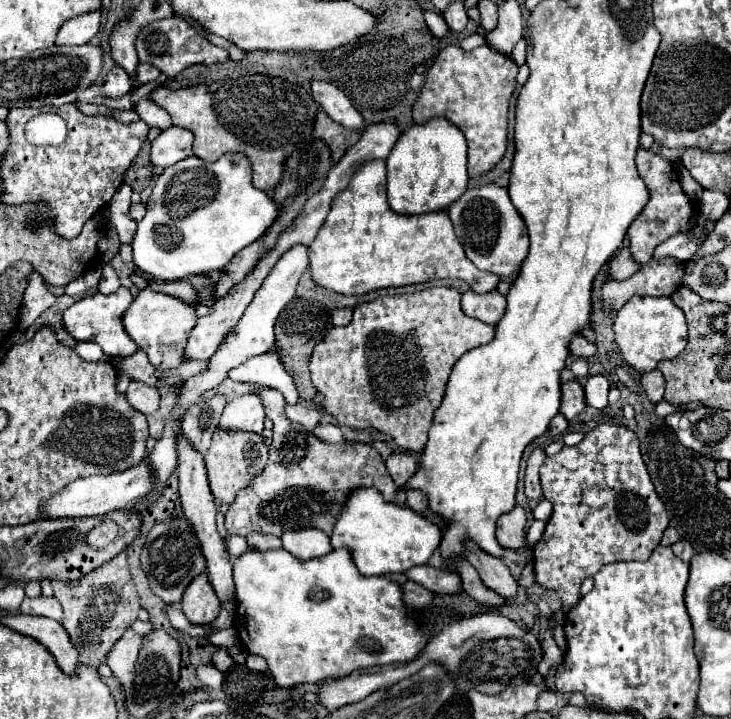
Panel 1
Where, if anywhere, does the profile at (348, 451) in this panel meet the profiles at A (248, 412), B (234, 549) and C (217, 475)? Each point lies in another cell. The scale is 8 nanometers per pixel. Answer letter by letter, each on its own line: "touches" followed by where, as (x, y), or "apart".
A: touches (260, 403)
B: touches (237, 535)
C: touches (253, 477)

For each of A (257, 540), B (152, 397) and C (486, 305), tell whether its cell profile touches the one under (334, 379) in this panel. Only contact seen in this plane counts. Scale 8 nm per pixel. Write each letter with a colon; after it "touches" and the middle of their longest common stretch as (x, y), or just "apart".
A: apart
B: apart
C: touches (472, 316)

